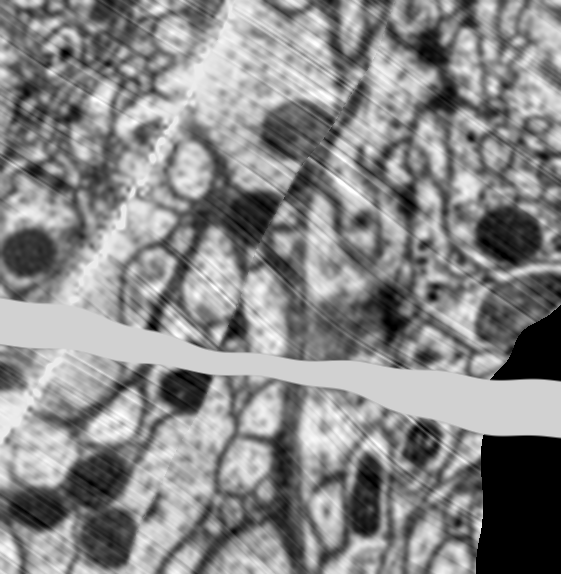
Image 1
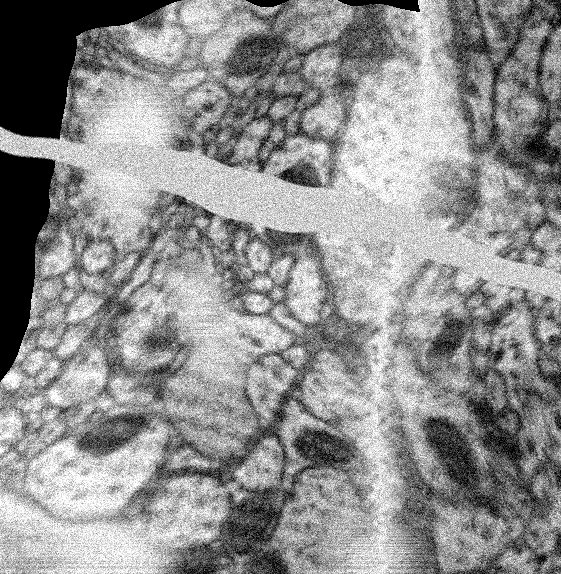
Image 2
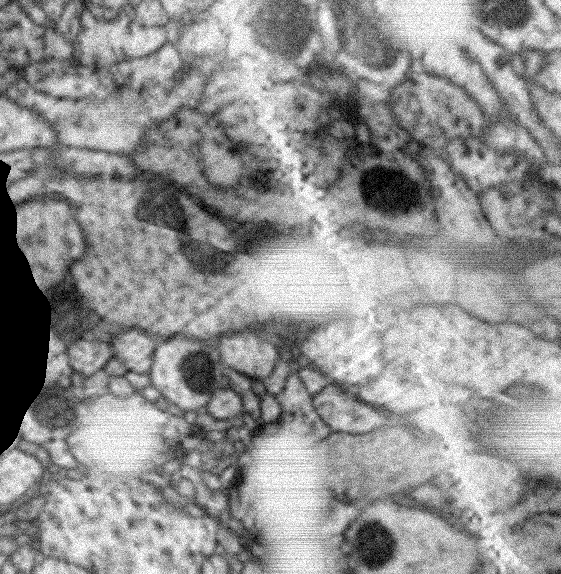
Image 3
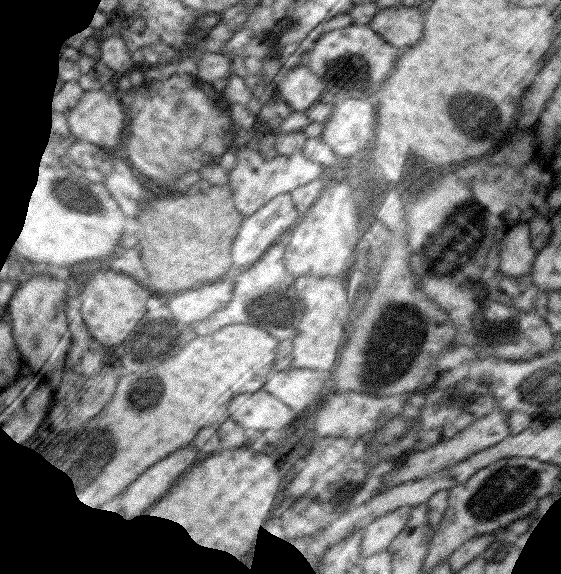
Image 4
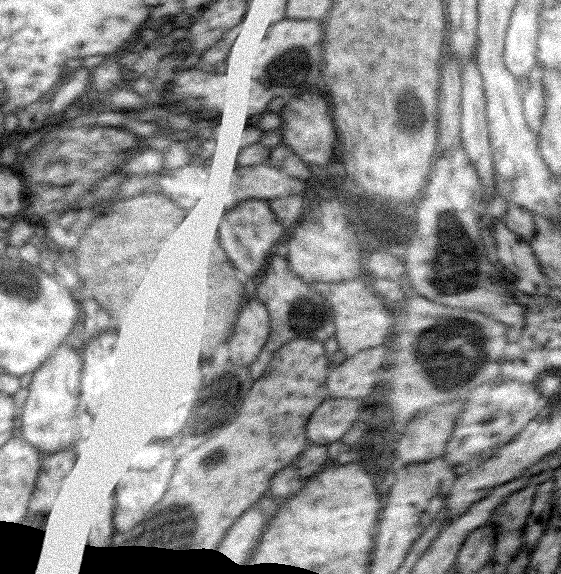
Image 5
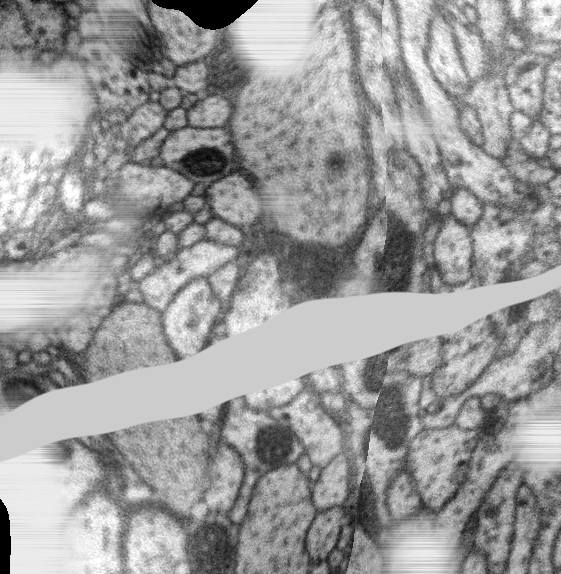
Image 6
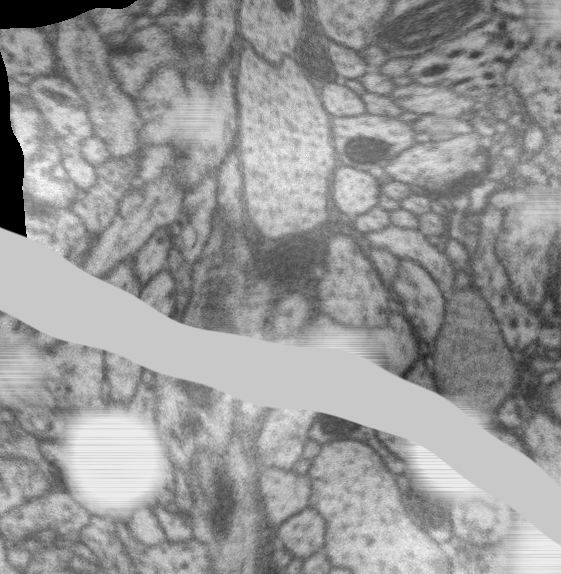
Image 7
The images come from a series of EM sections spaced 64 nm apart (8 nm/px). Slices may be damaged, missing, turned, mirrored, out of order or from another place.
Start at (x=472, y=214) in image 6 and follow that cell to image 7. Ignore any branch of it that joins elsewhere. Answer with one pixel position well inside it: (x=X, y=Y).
(x=151, y=259)

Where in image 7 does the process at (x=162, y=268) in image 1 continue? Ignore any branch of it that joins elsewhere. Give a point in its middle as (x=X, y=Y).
(x=422, y=301)

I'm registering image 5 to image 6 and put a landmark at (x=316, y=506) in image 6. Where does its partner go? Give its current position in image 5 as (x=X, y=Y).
(x=328, y=389)

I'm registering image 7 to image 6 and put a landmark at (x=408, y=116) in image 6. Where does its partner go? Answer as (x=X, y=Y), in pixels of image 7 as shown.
(x=211, y=167)

